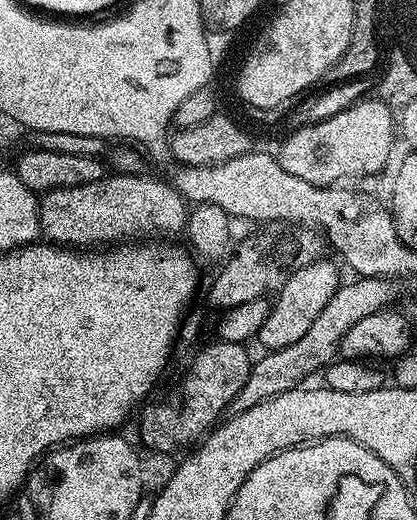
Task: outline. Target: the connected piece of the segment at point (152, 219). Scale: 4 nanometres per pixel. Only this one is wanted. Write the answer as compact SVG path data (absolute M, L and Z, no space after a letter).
M106 173L91 183L45 192L38 201L41 234L49 242L71 249L102 249L127 241L181 236L188 218L186 200L173 182L164 183L146 174Z

